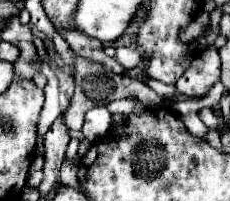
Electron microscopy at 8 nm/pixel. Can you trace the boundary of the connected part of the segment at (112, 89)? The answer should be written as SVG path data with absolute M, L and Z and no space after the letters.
M75 57L73 67L75 67L75 95L71 99L71 107L63 113L65 123L71 129L81 129L83 127L83 117L85 117L85 113L89 109L93 109L97 105L107 105L107 103L111 103L115 99L139 97L147 109L163 107L161 97L151 87L147 87L143 81L139 81L139 79L111 79L111 77L117 77L113 71L107 71L101 63L85 59L85 57Z

